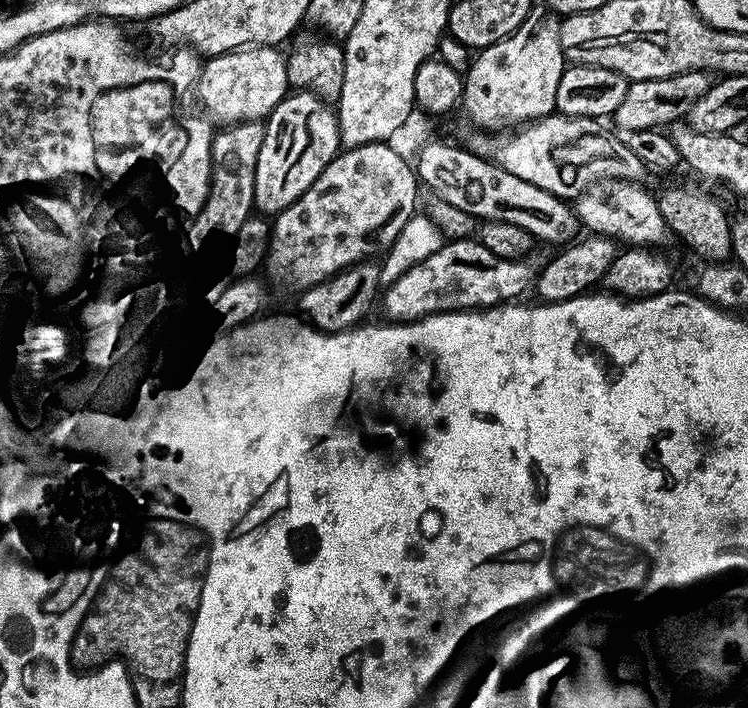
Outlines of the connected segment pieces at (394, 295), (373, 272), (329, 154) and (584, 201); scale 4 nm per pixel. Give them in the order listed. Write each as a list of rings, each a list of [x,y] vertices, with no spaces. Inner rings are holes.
[[[449,239],[437,253],[431,254],[425,261],[418,262],[406,270],[393,284],[385,287],[382,292],[382,308],[389,321],[407,322],[421,320],[423,316],[433,316],[439,312],[463,312],[465,310],[479,310],[495,308],[498,304],[515,301],[524,291],[531,289],[536,283],[537,265],[531,264],[531,259],[511,260],[498,258],[486,246],[480,244],[479,239]]]
[[[361,262],[352,265],[350,268],[344,268],[337,276],[332,276],[328,280],[324,280],[321,284],[315,284],[310,288],[305,288],[299,293],[300,308],[304,312],[308,312],[307,319],[312,327],[319,332],[344,332],[347,328],[355,328],[369,319],[368,311],[372,307],[377,307],[378,297],[381,295],[382,287],[379,280],[381,265],[376,262]]]
[[[293,91],[266,117],[262,150],[258,150],[258,166],[254,170],[254,208],[260,214],[285,212],[326,170],[326,166],[341,151],[340,121],[335,107],[313,92]]]
[[[601,180],[592,184],[585,192],[580,193],[574,201],[574,211],[577,221],[588,227],[587,231],[601,236],[610,236],[624,246],[660,246],[664,239],[669,239],[670,233],[662,218],[659,199],[644,189],[645,185],[631,180]]]

